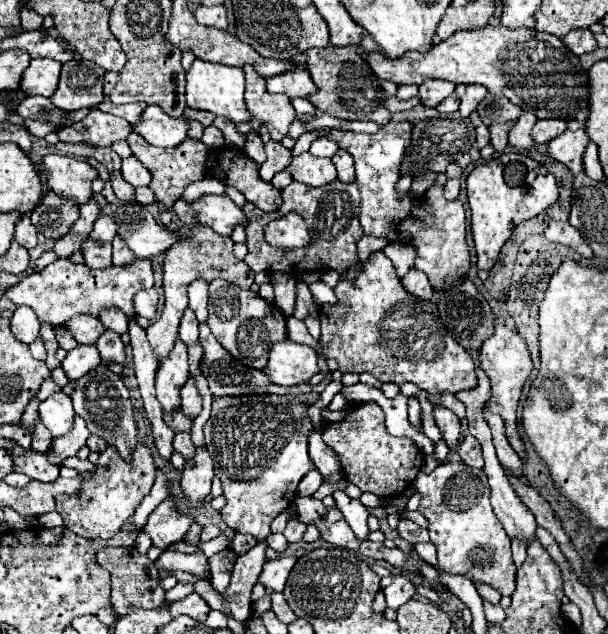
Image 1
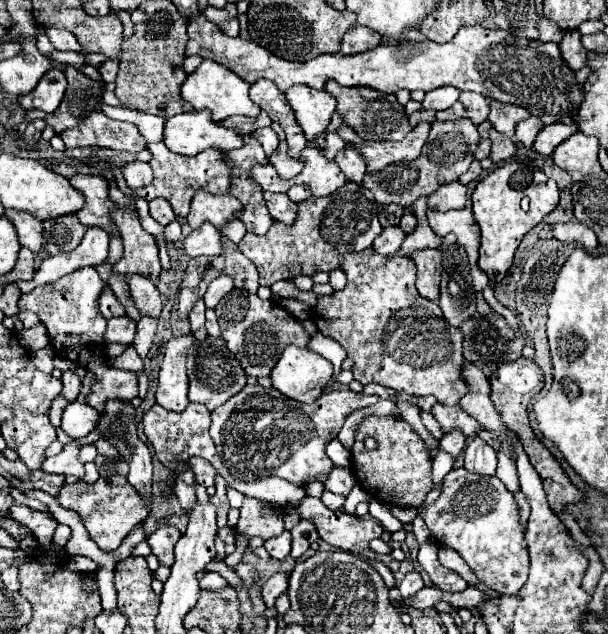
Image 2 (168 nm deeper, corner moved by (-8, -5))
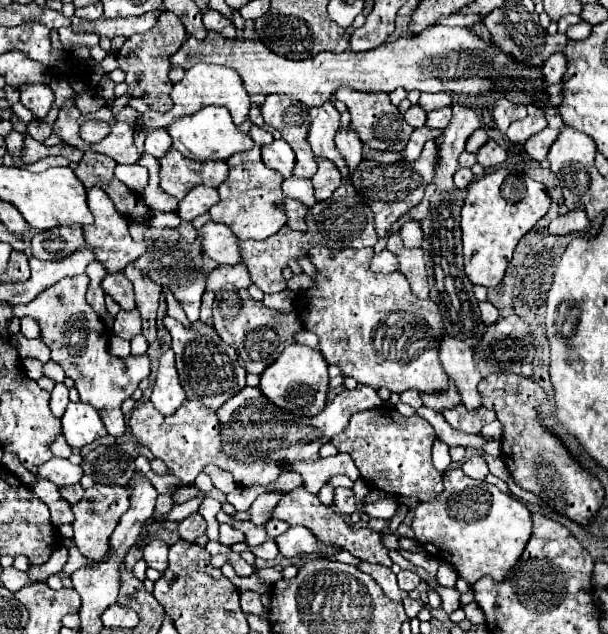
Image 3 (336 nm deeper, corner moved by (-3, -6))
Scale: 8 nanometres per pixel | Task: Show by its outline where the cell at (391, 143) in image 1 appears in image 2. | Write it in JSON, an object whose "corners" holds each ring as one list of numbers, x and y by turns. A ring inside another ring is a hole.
{"corners":[[430,123,416,125,402,141,362,141,362,143,350,143,360,151,360,155,366,161,368,173,380,173,390,163,400,161,412,161,420,155,422,145,428,139]]}

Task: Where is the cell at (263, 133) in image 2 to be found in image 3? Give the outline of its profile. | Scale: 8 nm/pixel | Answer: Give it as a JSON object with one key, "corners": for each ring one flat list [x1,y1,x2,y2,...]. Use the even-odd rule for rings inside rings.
{"corners":[[245,120,239,128,241,128,243,132,247,132,247,134,253,138,253,142,255,142,255,144,259,144,259,146,263,146,263,144,271,144,271,142,273,142,271,132,267,132,267,130,263,130,263,128,255,126,255,124,253,124,253,122,249,122,249,120]]}

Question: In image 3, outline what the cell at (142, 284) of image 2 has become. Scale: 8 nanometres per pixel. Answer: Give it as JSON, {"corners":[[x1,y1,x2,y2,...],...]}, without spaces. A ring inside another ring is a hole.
{"corners":[[119,272,119,274,107,274,101,282,101,288,105,294,109,294,123,310,135,308,135,296,133,296,133,284]]}

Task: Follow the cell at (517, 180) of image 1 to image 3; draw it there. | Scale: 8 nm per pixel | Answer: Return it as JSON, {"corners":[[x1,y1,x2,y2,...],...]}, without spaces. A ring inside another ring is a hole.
{"corners":[[495,170,475,180,467,188,465,206,461,210,463,258,469,282,485,288,497,286,503,280,517,242,535,226,539,218,545,216,549,204,551,198,541,182,517,176,509,170]]}

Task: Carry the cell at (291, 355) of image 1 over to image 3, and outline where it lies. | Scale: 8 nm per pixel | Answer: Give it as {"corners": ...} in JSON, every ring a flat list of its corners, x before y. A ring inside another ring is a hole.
{"corners":[[295,342,287,346,271,366,265,368,265,372,261,374,259,390,277,408,283,408,283,412,291,412,297,416,317,416,323,410,323,404,327,404,327,362,319,350]]}

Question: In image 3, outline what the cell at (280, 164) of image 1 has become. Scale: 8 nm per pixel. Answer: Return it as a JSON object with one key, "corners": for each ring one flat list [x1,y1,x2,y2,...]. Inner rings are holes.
{"corners":[[281,138,279,140,273,140,273,144,261,146,261,156,263,156,265,166,277,170,285,178,291,176,291,170,295,166,295,156,293,156,291,146,287,146]]}

